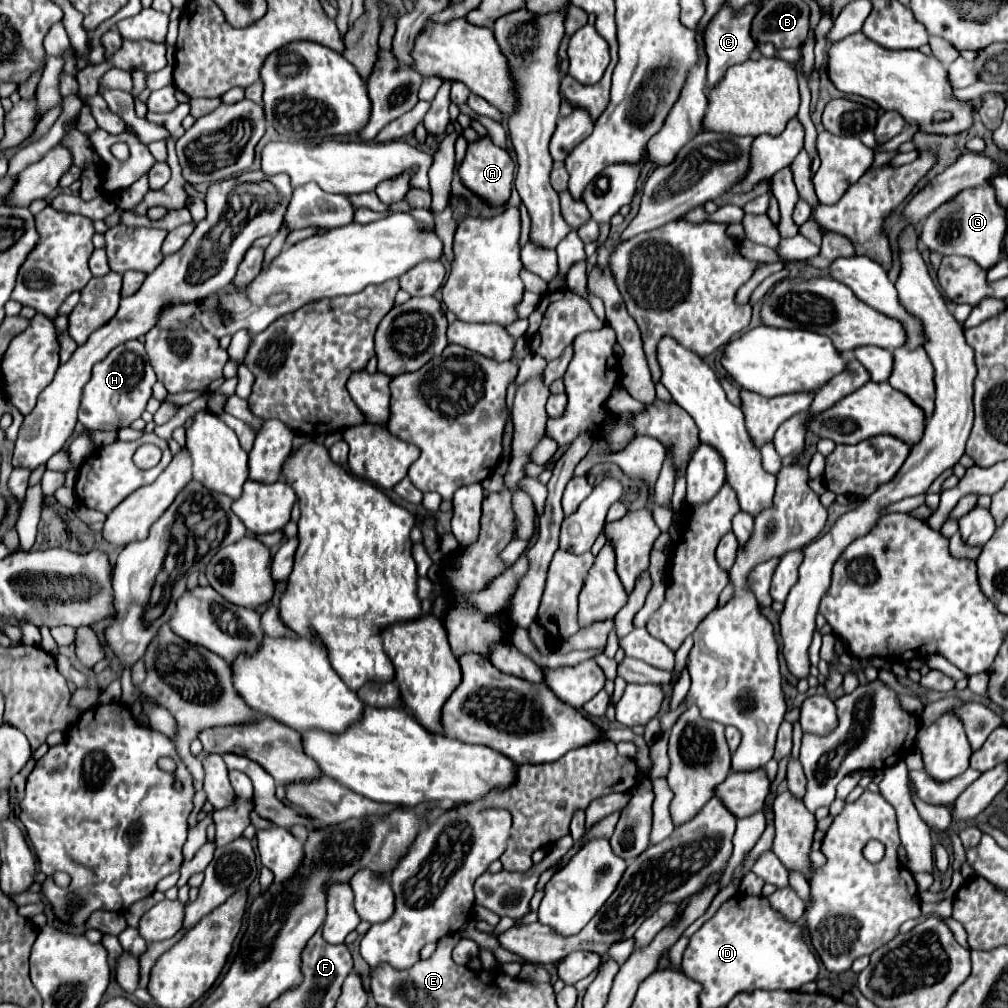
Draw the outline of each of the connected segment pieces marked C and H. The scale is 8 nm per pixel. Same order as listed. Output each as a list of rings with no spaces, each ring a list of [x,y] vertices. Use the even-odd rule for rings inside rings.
[[[721,8],[721,12],[717,12],[717,18],[713,18],[709,22],[709,28],[705,28],[705,52],[709,58],[707,64],[707,88],[713,88],[727,72],[729,66],[733,64],[741,64],[749,58],[749,54],[755,48],[755,42],[749,34],[751,28],[751,20],[755,16],[757,8],[745,8],[745,12],[729,12],[729,8]]]
[[[129,340],[117,346],[101,362],[95,364],[91,380],[85,384],[85,392],[79,404],[79,422],[89,430],[119,430],[141,418],[151,388],[157,382],[153,366],[145,354],[145,346],[139,340]]]

